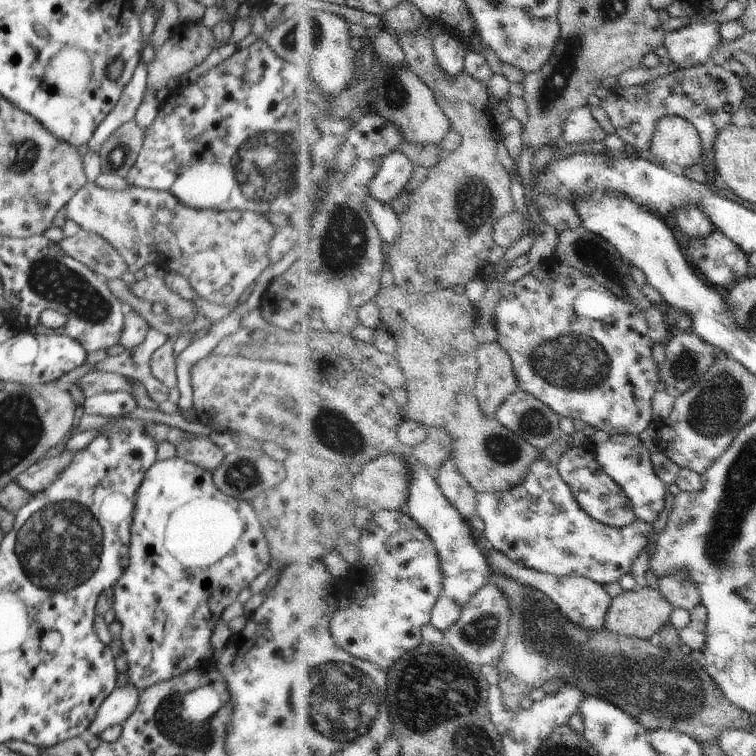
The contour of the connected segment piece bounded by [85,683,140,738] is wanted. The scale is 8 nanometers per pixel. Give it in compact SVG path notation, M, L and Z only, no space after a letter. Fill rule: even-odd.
M127 683L125 686L115 688L100 705L85 737L99 737L110 726L124 724L128 716L136 710L138 702L140 702L140 691L136 686Z

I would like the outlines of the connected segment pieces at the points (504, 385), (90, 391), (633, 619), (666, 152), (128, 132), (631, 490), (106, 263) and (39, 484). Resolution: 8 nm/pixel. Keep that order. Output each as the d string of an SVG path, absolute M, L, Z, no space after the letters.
M499 341L481 344L478 358L480 374L475 393L484 414L496 417L500 407L519 389L521 382L512 355Z
M92 371L76 382L84 396L89 397L104 391L124 391L132 393L132 380L121 374L105 373L104 371Z
M644 586L626 591L624 594L613 599L612 608L608 612L606 629L619 635L634 635L650 640L654 634L658 634L665 624L672 623L674 610L678 610L676 604L672 604L659 588Z
M670 115L657 124L651 152L662 162L690 168L705 155L701 132L687 118Z
M136 120L124 122L108 136L99 150L100 168L104 174L126 177L142 148L145 130Z
M636 434L613 435L610 440L599 445L596 452L604 470L616 479L616 482L624 488L634 502L634 511L638 518L650 524L658 522L660 514L666 510L669 490L668 485L658 476L654 462L652 462L652 452L642 442L642 438Z
M80 229L75 235L58 242L58 246L64 254L82 262L105 280L121 278L127 271L122 256L96 233Z
M62 450L59 456L40 459L13 481L32 495L42 492L49 484L54 484L58 474L72 462L72 458L74 458L73 452Z

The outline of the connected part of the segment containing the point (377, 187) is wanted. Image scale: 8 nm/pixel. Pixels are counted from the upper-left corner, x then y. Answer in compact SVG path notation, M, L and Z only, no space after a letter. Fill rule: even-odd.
M399 149L394 150L392 154L387 155L378 176L370 184L372 195L384 204L392 205L392 200L396 200L406 191L414 172L416 172L414 160Z

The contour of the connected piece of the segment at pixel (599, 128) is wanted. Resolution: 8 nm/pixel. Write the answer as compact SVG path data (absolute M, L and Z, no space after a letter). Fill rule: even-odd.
M590 105L574 111L566 121L564 143L588 144L588 142L602 142L606 138L608 138L608 132L594 116Z

